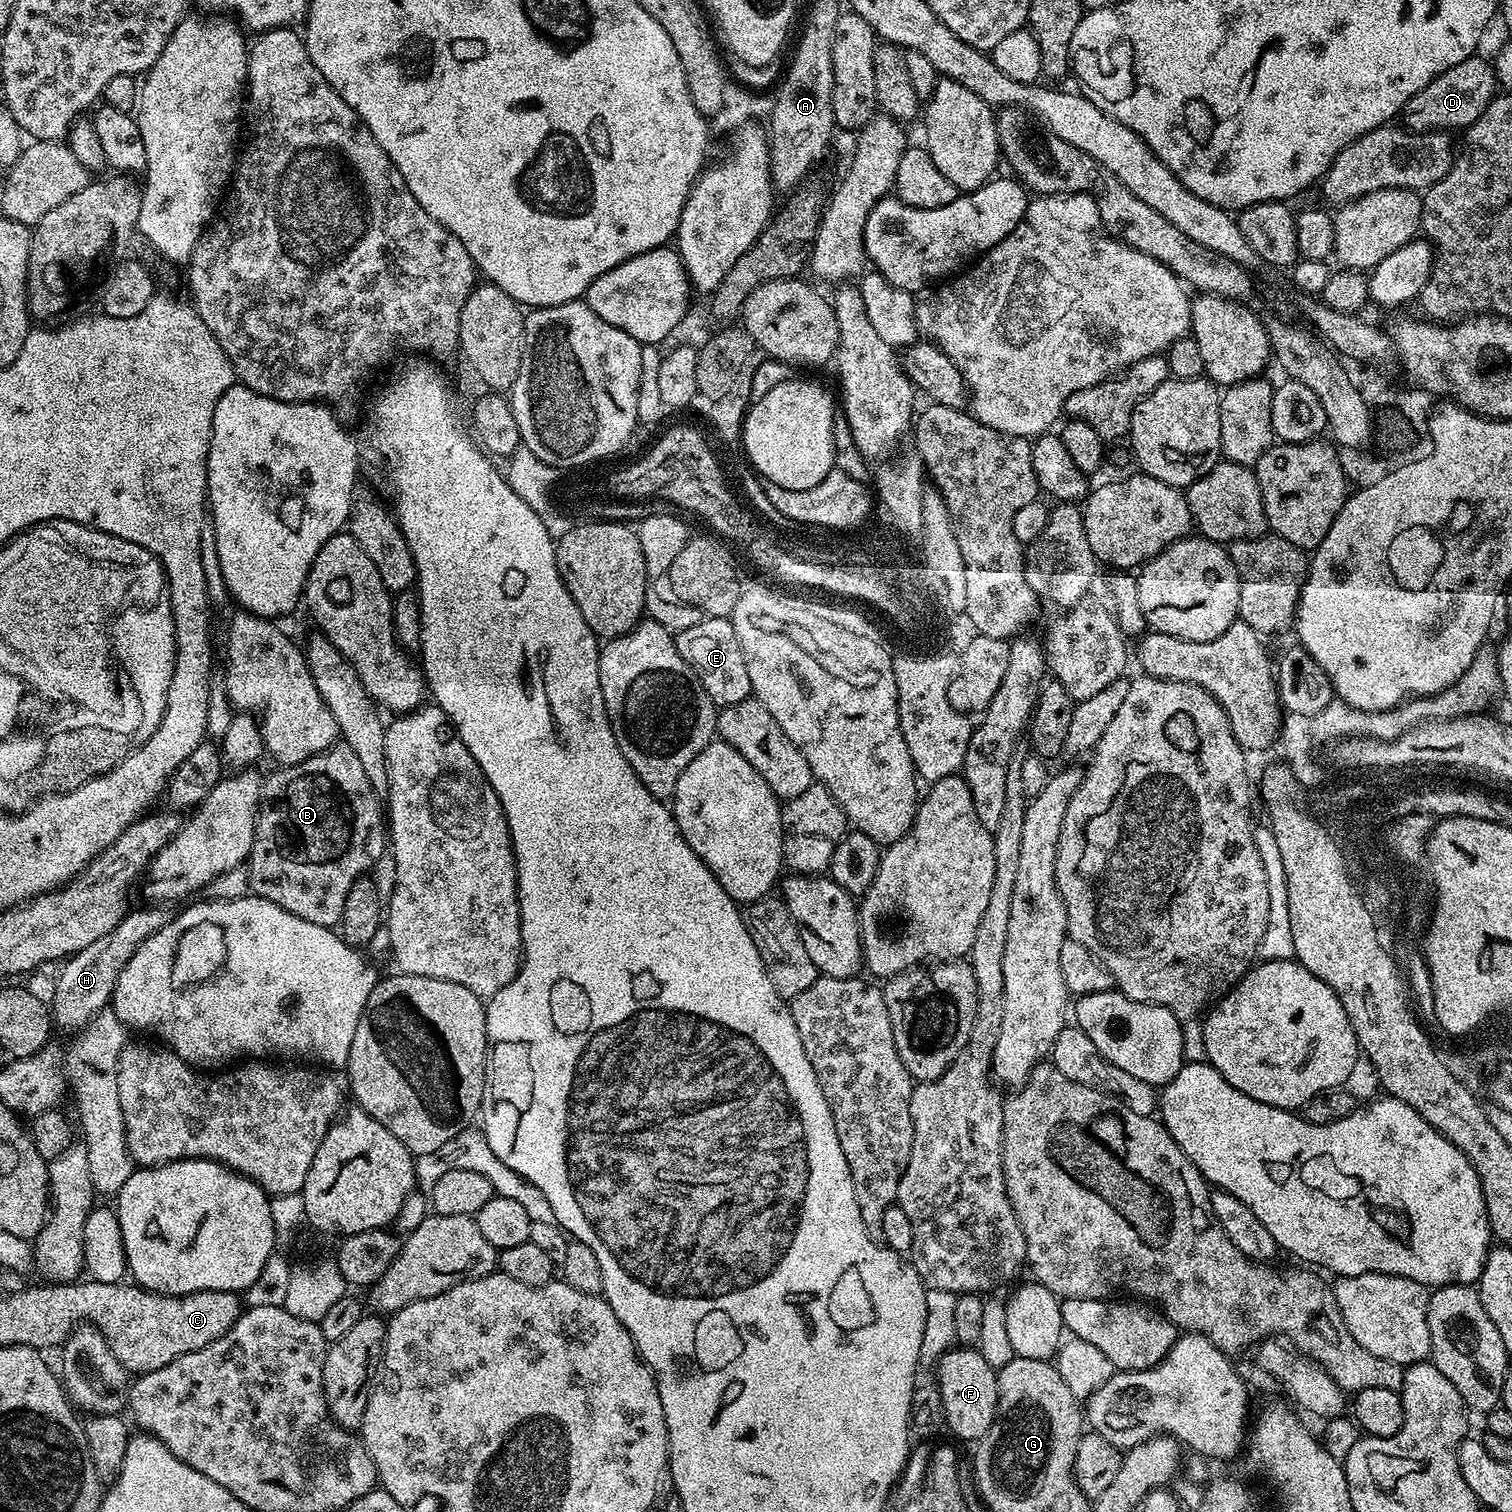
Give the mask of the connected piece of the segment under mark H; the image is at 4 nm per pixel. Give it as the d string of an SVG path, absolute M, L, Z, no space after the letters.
M133 907L121 918L118 926L110 930L110 934L94 938L90 946L73 952L59 965L60 977L56 980L56 989L52 992L52 1000L50 999L50 1011L57 1029L65 1028L69 1034L75 1034L86 1027L98 1013L105 1011L106 1005L111 1001L112 992L116 989L118 974L122 974L126 962L130 962L134 950L138 950L138 946L142 946L146 938L158 934L162 926L172 921L174 912L173 909L168 909L171 907L144 907L148 908Z

